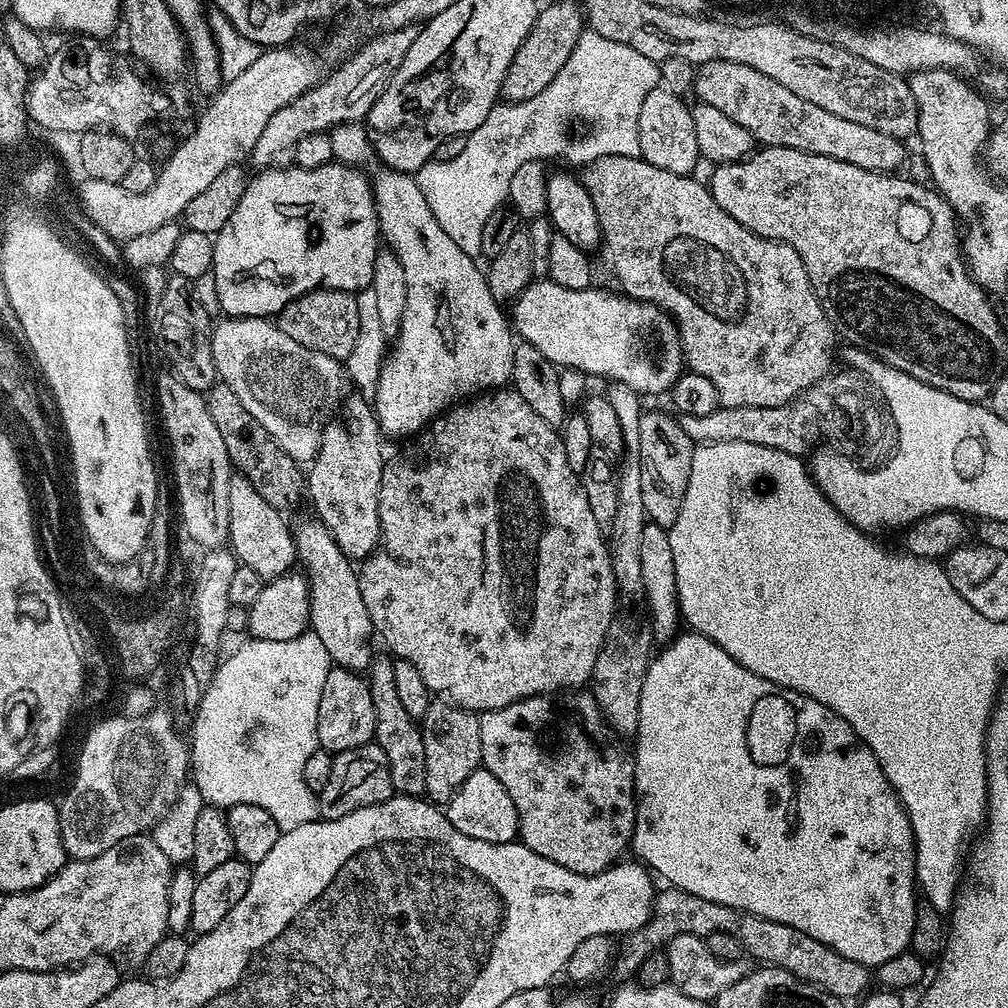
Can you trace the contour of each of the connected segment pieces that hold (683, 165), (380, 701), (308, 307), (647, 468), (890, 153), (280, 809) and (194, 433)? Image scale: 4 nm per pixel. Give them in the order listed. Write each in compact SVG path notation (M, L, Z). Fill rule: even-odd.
M657 86L646 94L642 106L637 108L638 134L641 159L656 169L669 170L672 174L689 176L698 158L698 138L694 135L694 122L691 109L681 97L674 95L665 86Z
M373 655L366 669L366 679L370 698L374 698L374 726L376 734L374 743L386 754L386 762L390 766L390 782L393 789L402 796L425 795L426 786L426 746L422 746L420 724L402 706L396 693L394 683L394 666L396 660L391 655Z
M316 288L313 292L292 300L275 317L276 327L310 350L318 350L330 358L344 362L359 334L358 302L355 295L333 288Z
M645 411L638 422L638 450L642 462L642 506L646 506L648 520L670 529L682 514L682 498L690 486L690 462L694 443L690 434L682 430L675 415Z
M711 60L695 69L694 95L699 103L714 106L726 114L726 118L738 122L738 126L748 130L755 140L769 148L793 148L819 156L838 158L838 162L850 162L850 166L862 166L862 170L895 173L896 168L904 160L904 148L899 139L890 134L882 134L882 130L874 130L870 126L858 126L858 122L849 122L846 118L838 118L838 114L830 114L830 110L822 110L814 102L806 102L806 98L798 98L798 94L790 94L786 86L774 82L774 78L766 78L754 66L746 66L742 62L726 62Z
M311 630L303 632L298 638L289 640L258 640L248 638L241 648L236 648L220 664L220 669L212 672L213 681L206 688L199 706L194 709L192 725L190 727L190 776L194 785L201 792L205 805L227 810L235 804L249 804L250 806L262 806L262 810L270 810L270 818L278 822L281 832L298 830L298 826L306 826L306 822L314 822L321 819L320 802L317 793L306 786L306 762L310 754L318 751L318 706L322 702L322 686L326 686L326 674L334 667L330 654L326 654L326 646L322 646L322 638Z
M164 374L164 377L156 384L156 400L160 403L160 416L164 419L164 432L168 435L168 444L172 447L172 472L176 475L176 496L180 499L180 520L184 523L184 528L188 531L188 536L196 544L201 544L201 549L211 550L213 548L223 548L228 544L228 515L230 514L230 478L234 474L231 458L226 454L226 442L222 442L222 433L218 426L214 426L214 418L210 418L208 401L201 393L190 390L180 379L171 374Z

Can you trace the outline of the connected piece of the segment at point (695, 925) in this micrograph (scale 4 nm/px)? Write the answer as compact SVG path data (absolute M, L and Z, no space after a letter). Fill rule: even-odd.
M668 886L665 889L665 892L664 889L657 891L649 920L637 932L627 933L623 937L624 945L621 948L619 945L614 970L616 968L616 976L620 982L635 977L638 966L642 958L646 958L646 954L663 949L678 935L692 934L706 937L721 932L734 934L734 938L738 938L745 953L753 961L786 970L794 974L801 984L820 988L823 992L829 992L845 1002L863 997L873 983L874 976L869 965L854 962L854 958L846 958L846 954L838 954L838 950L818 942L818 938L810 938L810 934L802 934L802 930L794 930L794 926L774 922L770 918L762 918L749 912L740 912L736 908L722 906L718 902L706 902L706 898L698 898L681 888Z

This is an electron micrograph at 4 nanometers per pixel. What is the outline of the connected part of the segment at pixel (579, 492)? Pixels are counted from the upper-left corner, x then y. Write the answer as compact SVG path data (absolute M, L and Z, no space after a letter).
M489 390L477 395L475 398L465 399L463 402L449 408L447 412L441 412L415 439L405 443L401 447L397 457L391 458L390 461L385 463L382 470L382 490L378 490L378 518L380 519L380 543L376 545L376 549L366 557L358 568L362 602L370 614L373 633L379 639L380 636L384 639L385 646L389 648L385 649L396 660L410 662L410 666L414 666L414 670L418 670L418 674L422 677L422 682L426 682L429 692L447 700L449 704L456 704L460 708L464 708L467 712L479 714L481 712L489 712L490 710L498 710L502 706L510 706L514 702L526 699L527 696L543 696L545 694L556 694L561 690L576 690L591 681L594 662L598 658L601 648L604 647L605 640L608 639L608 633L614 627L612 615L616 612L616 600L618 601L616 579L614 578L614 570L612 569L610 554L608 553L606 532L602 525L594 519L594 514L590 511L590 502L586 498L586 490L584 489L581 477L570 468L566 460L561 433L544 422L530 408L529 403L520 397L515 390Z

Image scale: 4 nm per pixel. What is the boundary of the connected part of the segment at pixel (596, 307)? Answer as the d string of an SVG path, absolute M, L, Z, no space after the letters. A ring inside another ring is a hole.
M540 278L516 297L511 308L510 323L523 343L546 354L550 363L584 372L588 378L601 376L647 397L667 393L685 371L680 330L657 304L631 300L616 290L603 292L599 286L566 290Z

